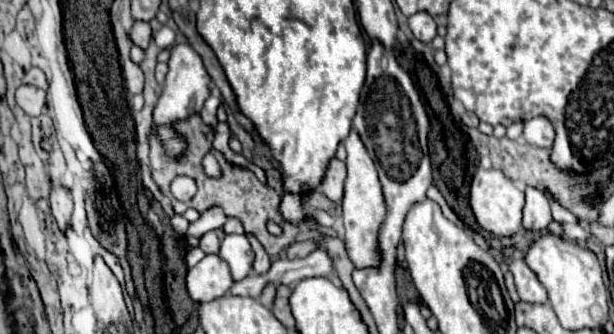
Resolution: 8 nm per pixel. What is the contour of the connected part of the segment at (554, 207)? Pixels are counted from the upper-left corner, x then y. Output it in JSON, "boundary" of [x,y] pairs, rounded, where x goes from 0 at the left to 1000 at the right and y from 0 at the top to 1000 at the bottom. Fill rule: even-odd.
{"boundary":[[[888,569],[886,581],[897,605],[897,635],[901,659],[909,665],[938,668],[938,653],[932,644],[932,638],[919,626],[910,611],[910,605],[902,599],[899,581],[893,569]]]}

